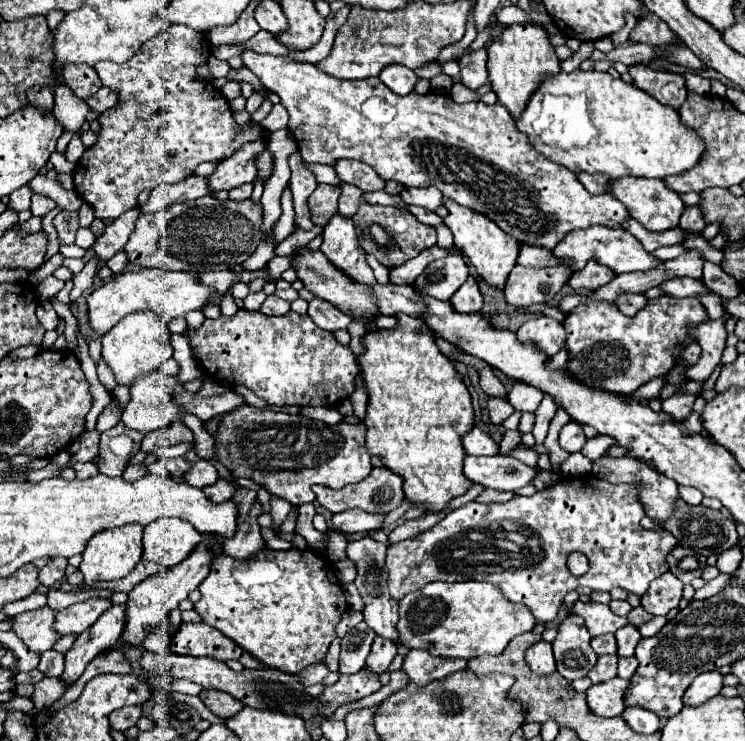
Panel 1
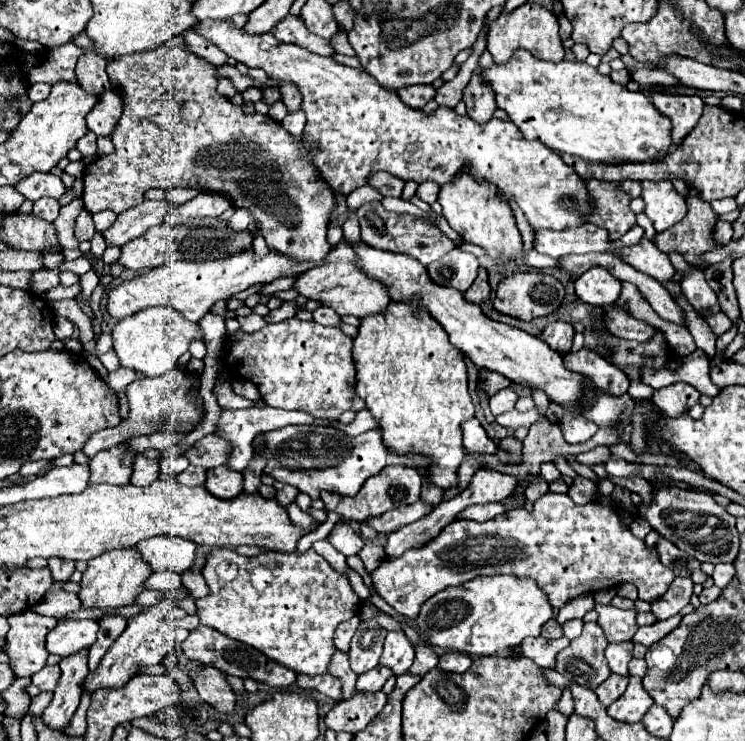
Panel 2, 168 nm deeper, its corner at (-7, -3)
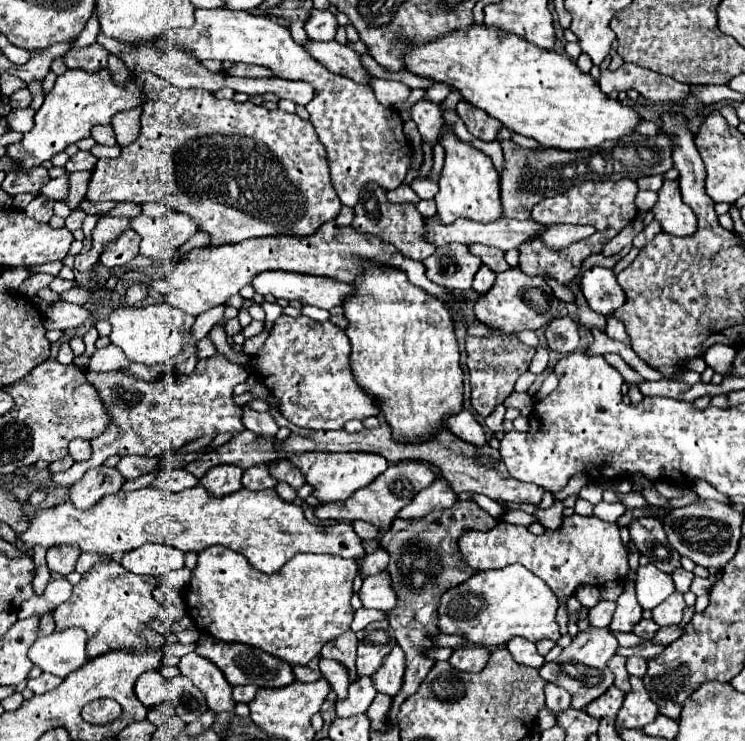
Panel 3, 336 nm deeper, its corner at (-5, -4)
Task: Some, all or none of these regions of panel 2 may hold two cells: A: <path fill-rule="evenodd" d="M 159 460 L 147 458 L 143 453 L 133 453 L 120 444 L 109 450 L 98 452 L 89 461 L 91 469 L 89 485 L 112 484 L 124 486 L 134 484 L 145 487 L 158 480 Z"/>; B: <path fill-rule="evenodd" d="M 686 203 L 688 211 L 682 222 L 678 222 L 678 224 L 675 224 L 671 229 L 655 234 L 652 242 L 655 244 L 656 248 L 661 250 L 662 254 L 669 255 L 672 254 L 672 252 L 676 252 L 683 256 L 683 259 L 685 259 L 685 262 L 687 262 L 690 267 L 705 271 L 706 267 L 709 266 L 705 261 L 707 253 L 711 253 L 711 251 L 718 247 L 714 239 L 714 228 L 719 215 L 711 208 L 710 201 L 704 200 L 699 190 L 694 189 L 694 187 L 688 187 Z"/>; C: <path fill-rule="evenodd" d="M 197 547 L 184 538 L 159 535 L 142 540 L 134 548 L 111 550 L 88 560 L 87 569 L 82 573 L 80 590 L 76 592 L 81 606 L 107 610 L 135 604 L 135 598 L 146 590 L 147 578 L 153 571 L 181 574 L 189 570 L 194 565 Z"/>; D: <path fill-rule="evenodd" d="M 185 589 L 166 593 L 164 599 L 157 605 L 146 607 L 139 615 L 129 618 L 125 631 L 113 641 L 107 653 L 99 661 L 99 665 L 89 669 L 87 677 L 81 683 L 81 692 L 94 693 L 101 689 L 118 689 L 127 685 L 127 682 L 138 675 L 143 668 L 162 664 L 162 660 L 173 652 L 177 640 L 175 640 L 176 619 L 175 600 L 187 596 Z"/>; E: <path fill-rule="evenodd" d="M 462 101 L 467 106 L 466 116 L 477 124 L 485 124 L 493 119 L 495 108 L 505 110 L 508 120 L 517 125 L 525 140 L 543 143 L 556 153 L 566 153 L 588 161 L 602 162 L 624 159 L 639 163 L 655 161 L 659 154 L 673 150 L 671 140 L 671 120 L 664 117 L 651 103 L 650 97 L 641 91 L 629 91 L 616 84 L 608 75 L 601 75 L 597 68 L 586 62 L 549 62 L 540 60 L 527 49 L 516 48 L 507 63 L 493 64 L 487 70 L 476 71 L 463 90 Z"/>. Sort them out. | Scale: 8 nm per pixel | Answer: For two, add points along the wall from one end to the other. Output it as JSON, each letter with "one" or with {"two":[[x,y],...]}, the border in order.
{"A":{"two":[[136,453],[131,463],[130,483]]},"B":"one","C":{"two":[[136,547],[135,549],[139,556],[154,570]]},"D":"one","E":{"two":[[480,71],[479,78],[490,87],[494,94],[496,107]]}}

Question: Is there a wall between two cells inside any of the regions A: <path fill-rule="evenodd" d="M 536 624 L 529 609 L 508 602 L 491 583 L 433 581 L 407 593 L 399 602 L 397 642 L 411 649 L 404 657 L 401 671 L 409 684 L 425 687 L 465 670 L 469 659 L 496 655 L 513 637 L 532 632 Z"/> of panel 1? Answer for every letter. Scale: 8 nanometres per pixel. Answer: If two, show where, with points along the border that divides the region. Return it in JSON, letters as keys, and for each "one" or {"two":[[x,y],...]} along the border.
{"A":{"two":[[411,649],[419,648],[425,650],[433,657],[460,658],[466,662]]}}

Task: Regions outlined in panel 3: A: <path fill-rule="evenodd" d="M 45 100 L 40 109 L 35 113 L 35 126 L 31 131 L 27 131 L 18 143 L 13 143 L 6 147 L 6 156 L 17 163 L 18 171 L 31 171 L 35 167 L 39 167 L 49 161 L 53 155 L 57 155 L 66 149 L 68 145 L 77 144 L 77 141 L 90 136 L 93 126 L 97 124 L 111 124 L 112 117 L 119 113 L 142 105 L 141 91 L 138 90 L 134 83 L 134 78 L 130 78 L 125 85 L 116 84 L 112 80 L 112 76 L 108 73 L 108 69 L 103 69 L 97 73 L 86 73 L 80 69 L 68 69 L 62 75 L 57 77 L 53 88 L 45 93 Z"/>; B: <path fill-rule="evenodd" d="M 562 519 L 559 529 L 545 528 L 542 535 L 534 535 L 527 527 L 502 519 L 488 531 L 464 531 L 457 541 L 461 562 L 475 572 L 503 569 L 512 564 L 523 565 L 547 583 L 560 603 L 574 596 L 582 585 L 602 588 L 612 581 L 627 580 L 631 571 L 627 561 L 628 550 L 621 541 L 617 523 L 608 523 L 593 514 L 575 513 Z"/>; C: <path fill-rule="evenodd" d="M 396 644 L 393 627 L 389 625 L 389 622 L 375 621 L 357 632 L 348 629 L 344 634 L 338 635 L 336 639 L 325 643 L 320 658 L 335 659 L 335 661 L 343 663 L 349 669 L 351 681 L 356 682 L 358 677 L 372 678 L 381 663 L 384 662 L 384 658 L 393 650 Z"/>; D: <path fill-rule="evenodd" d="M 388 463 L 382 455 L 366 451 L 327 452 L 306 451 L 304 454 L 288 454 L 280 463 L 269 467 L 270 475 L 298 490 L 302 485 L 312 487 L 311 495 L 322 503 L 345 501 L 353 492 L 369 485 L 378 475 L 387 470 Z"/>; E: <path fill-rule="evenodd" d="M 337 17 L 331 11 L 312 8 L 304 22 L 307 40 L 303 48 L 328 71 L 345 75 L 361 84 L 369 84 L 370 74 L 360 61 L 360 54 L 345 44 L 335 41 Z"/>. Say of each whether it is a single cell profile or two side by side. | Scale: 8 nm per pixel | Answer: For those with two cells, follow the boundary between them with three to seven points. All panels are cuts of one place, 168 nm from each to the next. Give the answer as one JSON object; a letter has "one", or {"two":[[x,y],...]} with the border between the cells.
{"A":"one","B":"one","C":{"two":[[356,632],[355,671],[358,676]]},"D":{"two":[[285,458],[302,474],[306,483]]},"E":{"two":[[307,38],[313,41],[334,40]]}}

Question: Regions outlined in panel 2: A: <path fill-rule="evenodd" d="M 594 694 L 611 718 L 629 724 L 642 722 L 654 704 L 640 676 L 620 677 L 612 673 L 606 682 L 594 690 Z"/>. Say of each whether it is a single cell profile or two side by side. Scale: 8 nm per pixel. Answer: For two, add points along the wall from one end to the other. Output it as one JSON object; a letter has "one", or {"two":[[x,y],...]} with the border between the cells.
{"A":{"two":[[628,677],[624,691],[605,708]]}}

